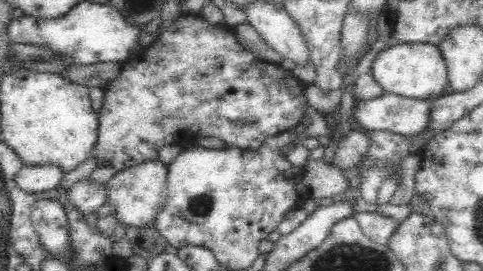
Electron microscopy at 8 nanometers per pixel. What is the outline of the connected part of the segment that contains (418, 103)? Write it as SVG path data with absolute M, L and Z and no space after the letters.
M384 92L378 98L356 100L352 117L366 131L386 130L404 136L416 135L428 124L430 101Z

